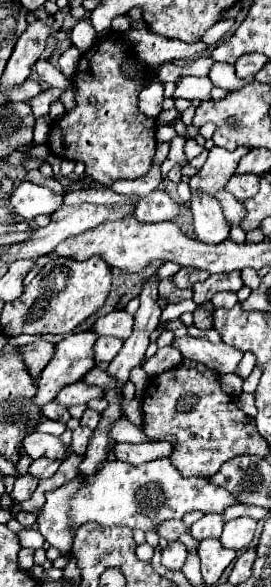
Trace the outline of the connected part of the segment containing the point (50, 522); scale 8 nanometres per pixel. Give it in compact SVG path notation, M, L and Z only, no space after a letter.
M157 458L153 462L145 462L139 466L121 462L121 460L105 460L91 476L77 476L65 486L45 492L45 506L37 514L39 532L45 536L45 542L53 548L57 548L61 554L69 554L73 546L73 538L79 526L87 522L95 522L99 526L127 526L131 530L143 530L143 532L157 532L157 528L167 520L183 520L187 512L201 510L201 512L221 512L225 506L235 504L237 500L225 490L215 484L211 484L207 478L183 478L169 458Z

